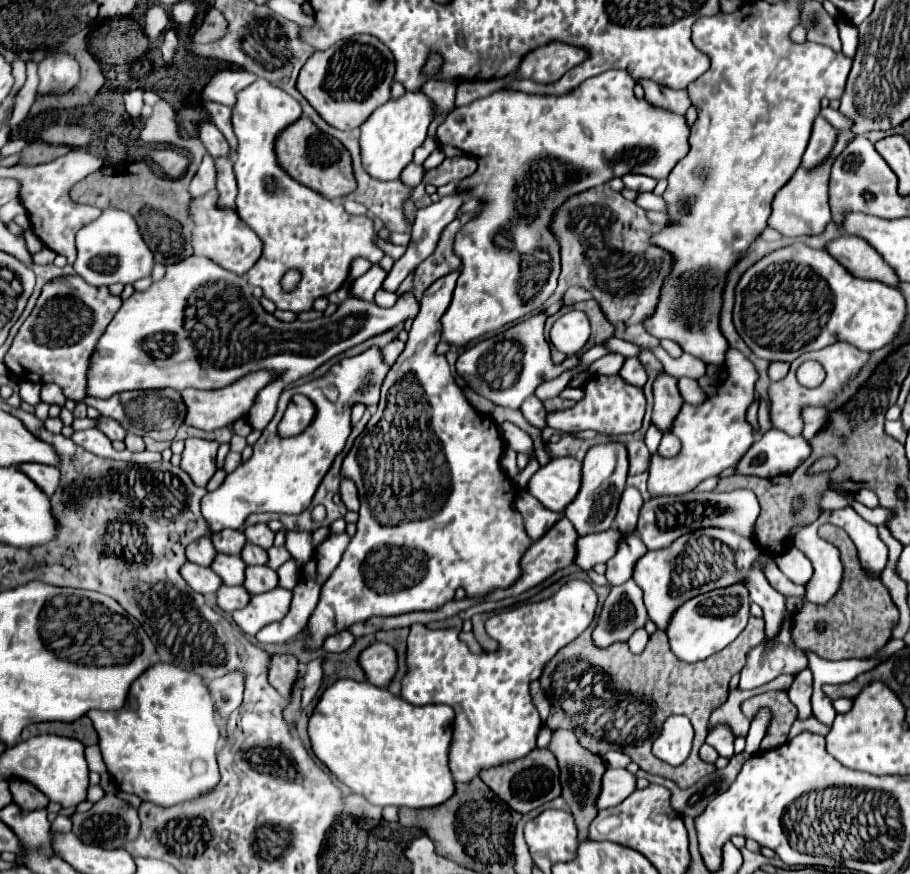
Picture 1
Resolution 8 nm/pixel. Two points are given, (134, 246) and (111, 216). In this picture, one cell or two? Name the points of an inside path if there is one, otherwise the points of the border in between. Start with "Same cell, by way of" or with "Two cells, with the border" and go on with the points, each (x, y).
Same cell, by way of (116, 234)

